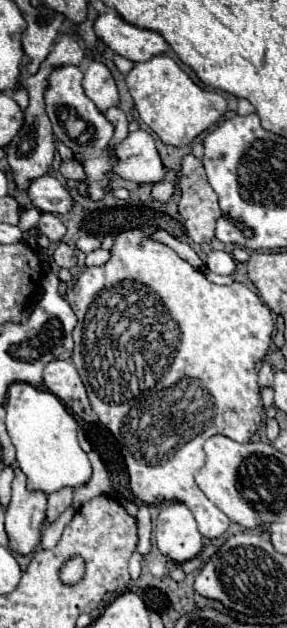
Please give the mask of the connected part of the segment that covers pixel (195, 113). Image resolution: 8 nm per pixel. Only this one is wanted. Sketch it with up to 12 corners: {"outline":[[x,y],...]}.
{"outline":[[168,56],[126,76],[142,122],[188,146],[226,112]]}

